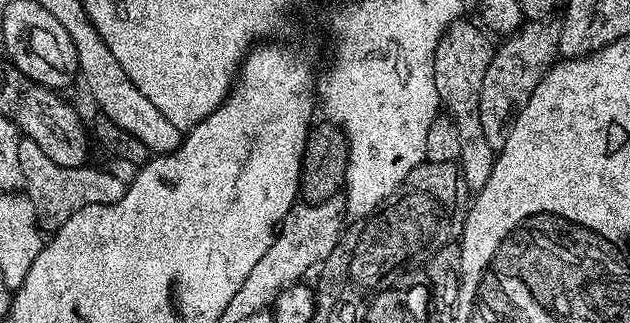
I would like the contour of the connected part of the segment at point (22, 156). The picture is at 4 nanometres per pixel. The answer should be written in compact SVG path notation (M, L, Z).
M26 139L20 140L17 159L21 162L21 175L26 196L30 197L33 203L35 220L43 231L60 229L65 219L81 211L81 207L117 203L121 195L125 195L128 187L126 180L122 181L117 174L106 173L103 169L57 167L57 163L53 163L53 159L49 159L49 155L45 155L45 151L37 147L37 143Z

